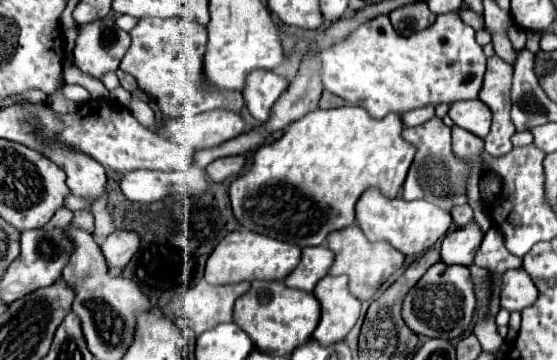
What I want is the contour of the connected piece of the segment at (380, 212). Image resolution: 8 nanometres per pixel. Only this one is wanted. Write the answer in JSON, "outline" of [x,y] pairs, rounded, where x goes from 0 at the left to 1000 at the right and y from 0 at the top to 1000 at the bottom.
{"outline":[[[664,522],[646,544],[646,556],[639,561],[639,611],[650,644],[661,656],[661,667],[697,667],[729,711],[761,706],[783,678],[786,661],[794,661],[804,644],[811,622],[808,589],[783,578],[783,567],[776,561],[729,561],[722,550],[693,550],[679,522]]]}

